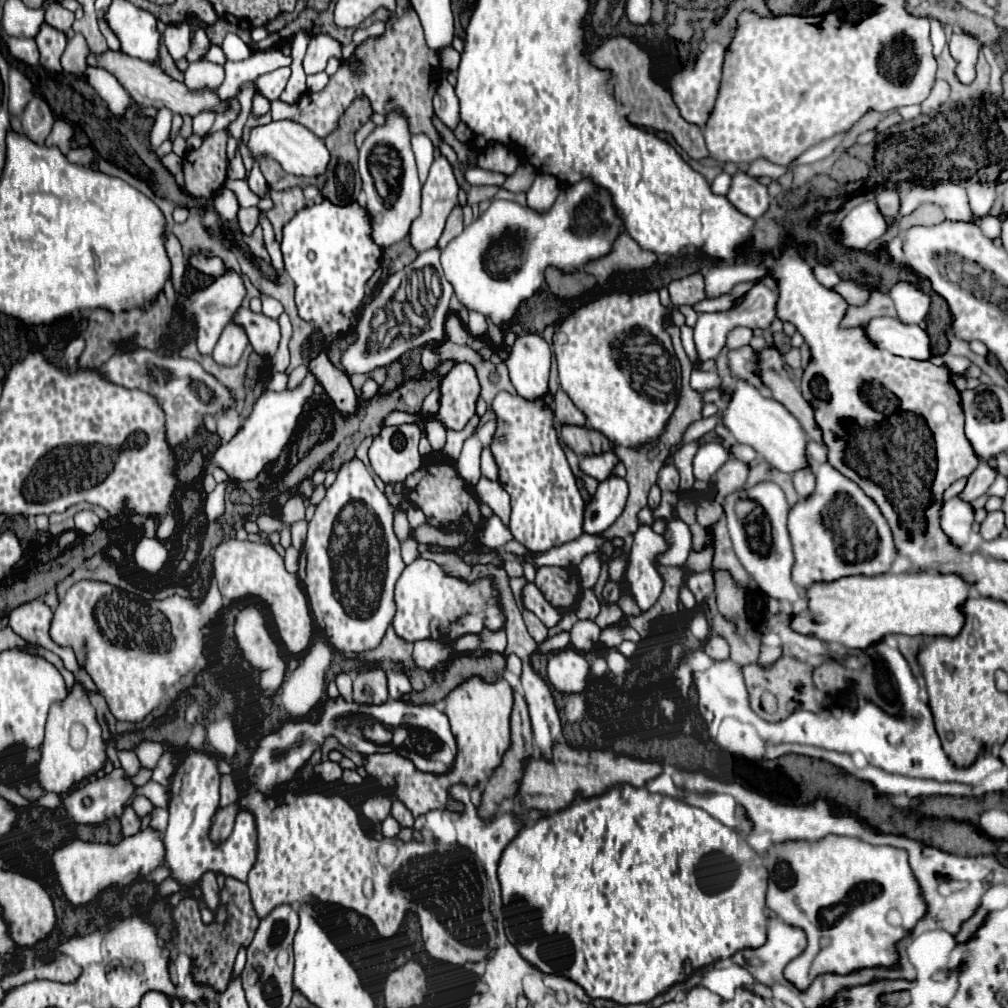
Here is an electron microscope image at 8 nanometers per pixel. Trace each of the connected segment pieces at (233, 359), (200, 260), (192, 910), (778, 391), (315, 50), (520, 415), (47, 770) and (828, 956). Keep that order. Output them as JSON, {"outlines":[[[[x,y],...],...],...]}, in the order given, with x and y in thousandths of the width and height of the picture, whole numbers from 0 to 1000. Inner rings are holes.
{"outlines":[[[[228,319],[222,325],[220,333],[218,333],[218,337],[216,337],[216,341],[214,341],[212,349],[210,349],[210,355],[216,361],[232,363],[238,357],[244,343],[246,343],[246,333],[244,333],[242,325],[236,323],[234,319]]],[[[195,251],[188,256],[188,262],[197,270],[211,275],[224,270],[224,265],[217,255],[205,255]]],[[[224,870],[222,881],[224,887],[228,887],[228,891],[222,893],[224,895],[222,897],[222,903],[224,903],[222,916],[214,911],[210,917],[200,917],[200,913],[196,909],[196,895],[192,895],[190,891],[181,893],[171,905],[171,909],[175,913],[175,921],[177,921],[173,937],[179,944],[185,944],[192,952],[192,968],[194,968],[194,974],[198,974],[198,976],[204,976],[202,968],[230,968],[232,950],[234,950],[238,938],[248,937],[248,933],[258,917],[258,911],[254,909],[250,893],[248,893],[246,877],[231,870]]],[[[746,335],[744,337],[746,345],[752,345],[752,349],[756,349],[756,377],[760,377],[760,383],[766,387],[766,393],[776,399],[796,421],[796,425],[800,427],[800,431],[810,437],[815,438],[815,431],[812,429],[812,423],[808,421],[808,409],[804,405],[804,401],[798,397],[798,393],[794,391],[794,387],[788,383],[788,379],[784,377],[784,371],[778,369],[776,365],[776,353],[772,347],[760,347],[760,339],[758,335]]],[[[315,34],[310,36],[310,42],[306,46],[304,55],[301,59],[301,67],[304,73],[313,73],[321,71],[323,63],[329,56],[337,58],[337,42],[327,38],[325,34]]],[[[496,389],[488,407],[492,411],[492,431],[486,446],[496,466],[494,478],[508,494],[506,528],[510,536],[528,548],[542,548],[575,534],[579,530],[579,498],[556,442],[548,405],[542,403],[540,395],[522,397],[514,391]]],[[[75,675],[71,685],[67,685],[67,690],[62,696],[56,696],[54,700],[50,700],[50,708],[48,708],[48,716],[46,716],[46,730],[40,742],[40,756],[36,760],[38,766],[38,776],[46,786],[54,786],[54,788],[63,788],[67,786],[73,778],[77,778],[79,774],[83,774],[85,770],[97,766],[105,756],[105,738],[101,734],[101,724],[99,718],[95,714],[95,704],[89,698],[87,692],[87,685]],[[71,718],[83,718],[85,726],[87,726],[87,740],[75,744],[69,740],[69,722]]],[[[819,829],[810,835],[780,833],[766,837],[760,843],[758,857],[764,865],[760,899],[780,917],[794,919],[802,929],[800,942],[778,962],[780,972],[794,982],[802,980],[804,974],[815,964],[843,966],[851,960],[887,958],[891,952],[887,940],[889,935],[897,931],[919,905],[919,897],[913,889],[911,875],[901,859],[901,849],[897,843],[865,839],[841,829]]]]}

